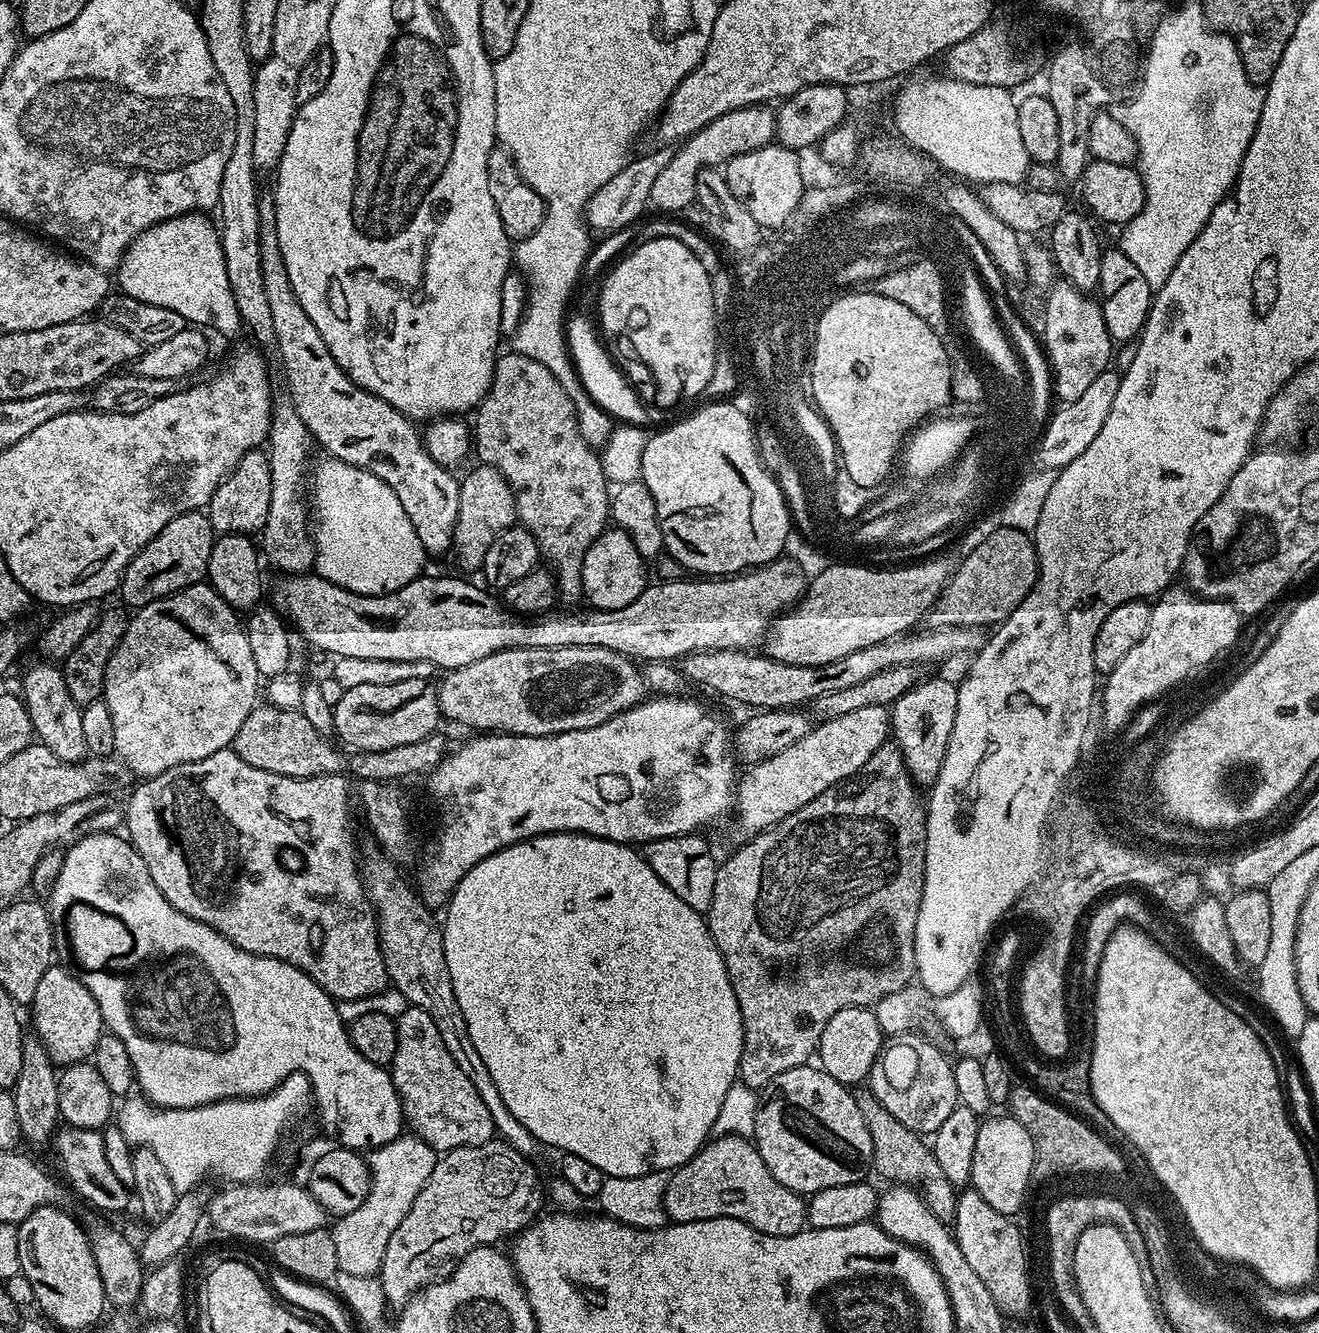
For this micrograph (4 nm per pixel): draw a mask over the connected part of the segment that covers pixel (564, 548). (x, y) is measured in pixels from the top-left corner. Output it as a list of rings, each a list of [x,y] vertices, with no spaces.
[[[508,350],[508,353],[501,355],[496,361],[496,369],[494,370],[494,378],[492,385],[480,407],[475,409],[476,428],[474,424],[474,452],[480,455],[478,458],[480,464],[488,464],[494,470],[498,470],[506,478],[506,482],[510,486],[510,490],[514,494],[514,502],[516,503],[516,519],[524,529],[533,536],[540,547],[540,555],[545,561],[549,560],[551,571],[556,578],[556,590],[561,601],[565,600],[565,605],[572,606],[577,599],[578,601],[584,595],[584,587],[582,586],[582,562],[586,558],[586,552],[590,550],[590,546],[610,524],[610,481],[604,477],[604,467],[600,461],[600,454],[597,449],[591,448],[586,442],[586,438],[582,438],[580,427],[576,421],[576,408],[572,401],[568,399],[560,388],[560,383],[552,377],[550,370],[546,370],[546,366],[542,366],[542,362],[534,362],[534,358],[526,358],[522,354],[518,354],[514,350]]]

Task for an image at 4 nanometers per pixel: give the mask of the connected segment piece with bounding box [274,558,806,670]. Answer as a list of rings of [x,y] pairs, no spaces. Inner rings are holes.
[[[781,558],[727,578],[677,578],[652,582],[642,594],[638,594],[638,598],[634,598],[634,602],[630,602],[630,606],[622,606],[622,610],[564,610],[568,612],[561,616],[540,614],[535,618],[525,618],[509,611],[499,599],[496,601],[492,597],[495,595],[491,591],[485,590],[479,583],[471,584],[470,581],[459,580],[456,576],[428,575],[421,574],[393,592],[381,596],[367,596],[346,590],[319,574],[288,574],[276,588],[274,607],[286,617],[287,623],[297,633],[300,631],[309,640],[313,649],[327,652],[329,657],[398,662],[421,660],[430,662],[438,670],[451,670],[470,666],[470,662],[478,662],[478,658],[486,658],[507,648],[594,646],[614,650],[633,662],[676,662],[691,652],[713,652],[731,648],[752,650],[767,636],[772,621],[781,612],[793,607],[806,591],[806,576],[804,580],[803,570],[794,561]]]

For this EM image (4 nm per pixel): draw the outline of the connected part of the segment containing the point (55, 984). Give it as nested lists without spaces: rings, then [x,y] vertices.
[[[53,966],[42,974],[42,979],[38,981],[38,990],[34,990],[34,998],[30,1005],[32,1011],[32,1024],[34,1034],[44,1043],[46,1054],[50,1054],[53,1064],[57,1066],[67,1066],[69,1064],[79,1064],[87,1061],[91,1057],[94,1046],[98,1046],[98,1038],[105,1035],[104,1019],[98,1008],[98,1002],[94,1000],[94,994],[82,986],[80,977],[75,971],[59,966]]]

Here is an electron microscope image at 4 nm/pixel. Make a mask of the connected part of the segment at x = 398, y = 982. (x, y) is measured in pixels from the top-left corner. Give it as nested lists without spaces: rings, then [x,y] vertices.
[[[372,846],[368,853],[358,860],[360,881],[364,893],[376,912],[376,924],[380,928],[380,949],[384,955],[388,978],[393,989],[400,991],[413,1008],[426,1010],[430,1018],[434,1018],[434,1026],[438,1026],[438,1034],[442,1034],[442,1042],[446,1042],[446,1050],[450,1050],[450,1058],[458,1062],[462,1074],[474,1082],[474,1090],[478,1090],[478,1098],[490,1110],[490,1118],[496,1127],[495,1135],[504,1140],[518,1154],[535,1157],[538,1142],[502,1099],[498,1086],[494,1086],[494,1078],[490,1078],[490,1070],[486,1070],[486,1062],[478,1055],[474,1041],[470,1038],[470,1030],[466,1030],[466,1018],[462,1018],[462,1010],[458,1006],[458,998],[454,998],[454,982],[450,982],[450,970],[446,970],[446,950],[444,949],[443,927],[431,916],[429,905],[400,877],[393,857],[385,854],[379,847]]]

